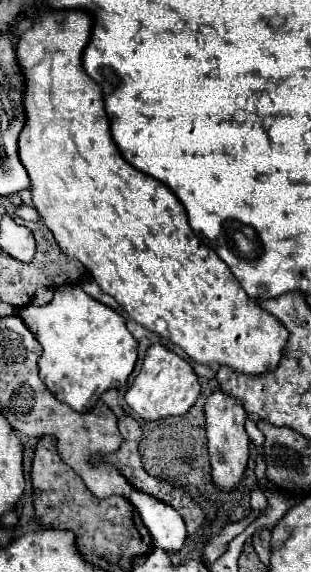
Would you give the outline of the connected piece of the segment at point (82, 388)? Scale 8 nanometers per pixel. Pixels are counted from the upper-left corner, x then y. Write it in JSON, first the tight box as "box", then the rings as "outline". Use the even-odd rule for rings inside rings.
{"box":[18,284,138,412],"outline":[[[78,284],[58,286],[50,304],[46,306],[30,304],[30,306],[24,306],[18,314],[24,318],[26,326],[30,328],[30,332],[36,336],[36,340],[44,348],[44,354],[38,360],[40,378],[60,402],[66,402],[70,408],[78,412],[88,412],[104,390],[116,388],[128,382],[128,376],[132,374],[134,364],[138,360],[138,342],[128,332],[126,318],[120,312],[88,296],[84,290],[80,290]]]}

